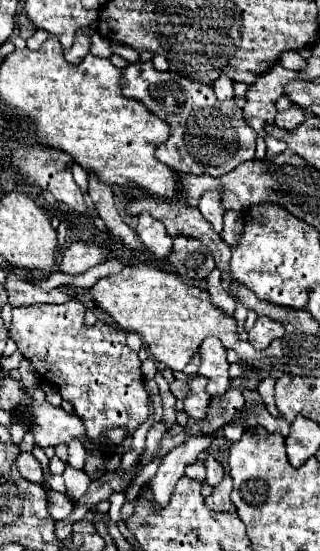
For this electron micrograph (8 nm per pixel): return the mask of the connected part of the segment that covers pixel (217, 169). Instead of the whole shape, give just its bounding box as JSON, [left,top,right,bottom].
[123,63,257,177]

